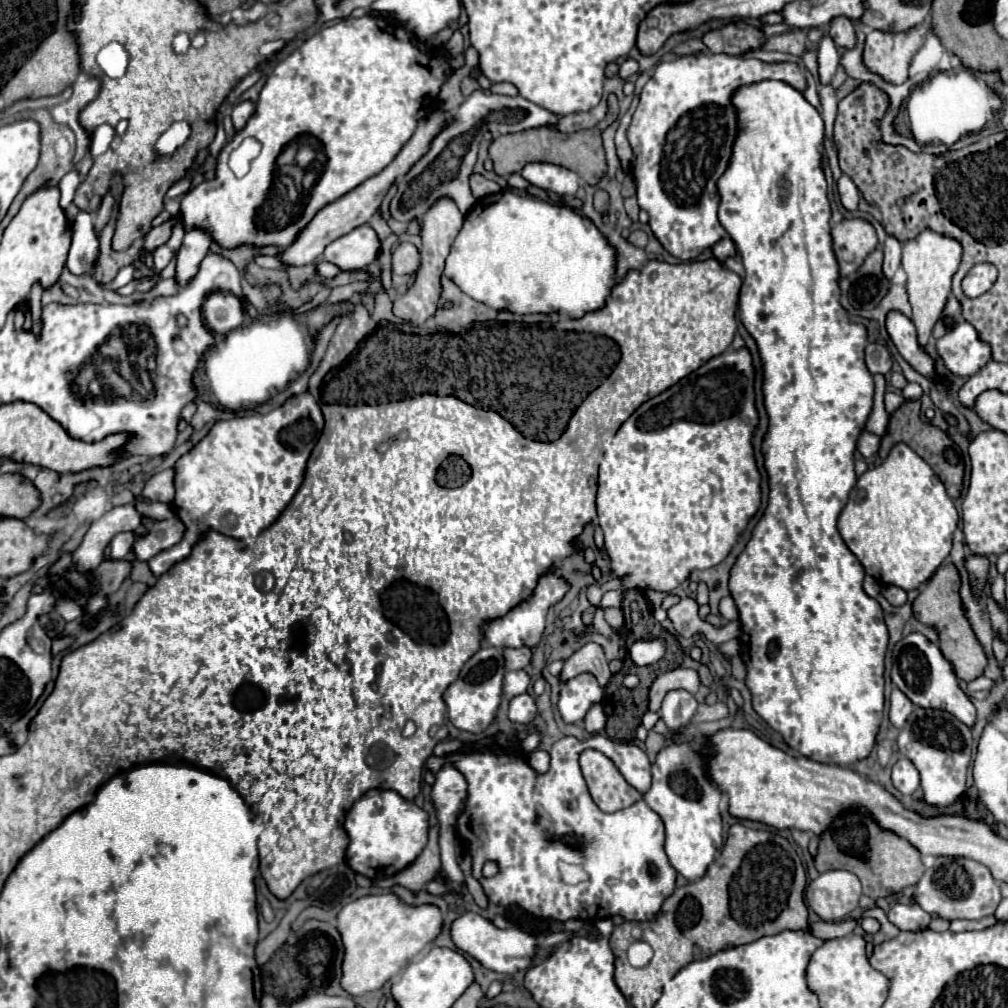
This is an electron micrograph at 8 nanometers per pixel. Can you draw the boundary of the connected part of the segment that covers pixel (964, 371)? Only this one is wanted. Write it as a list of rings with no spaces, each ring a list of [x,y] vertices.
[[[958,323],[950,333],[936,341],[938,353],[954,375],[974,375],[986,361],[992,361],[990,345],[978,337],[978,331],[968,323]]]

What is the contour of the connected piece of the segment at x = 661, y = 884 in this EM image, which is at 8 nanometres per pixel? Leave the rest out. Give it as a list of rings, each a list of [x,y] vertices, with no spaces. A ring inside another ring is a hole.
[[[592,735],[588,741],[578,741],[576,737],[564,737],[554,743],[550,753],[550,771],[540,775],[536,773],[524,755],[518,751],[482,751],[482,753],[456,753],[448,757],[430,757],[426,767],[436,773],[444,763],[452,761],[468,781],[468,801],[466,801],[466,817],[458,817],[456,831],[458,837],[466,843],[468,853],[474,859],[472,873],[482,883],[488,899],[496,905],[520,905],[528,913],[536,917],[550,917],[558,921],[582,919],[596,923],[598,919],[622,915],[628,921],[650,921],[660,911],[662,901],[674,891],[676,871],[670,865],[664,853],[664,825],[662,819],[646,805],[646,801],[636,801],[634,805],[616,811],[604,813],[592,801],[588,785],[580,771],[580,753],[584,749],[596,749],[610,757],[622,777],[636,791],[646,793],[650,789],[650,759],[648,755],[630,743],[618,743],[604,735]],[[486,861],[496,861],[498,873],[490,879],[482,877],[482,867]],[[558,863],[578,863],[584,865],[588,875],[586,881],[576,885],[568,885],[562,881]],[[648,863],[658,867],[656,875],[650,875]]]

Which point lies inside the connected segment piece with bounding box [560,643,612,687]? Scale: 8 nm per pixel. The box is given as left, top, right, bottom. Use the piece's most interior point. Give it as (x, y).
(590, 658)

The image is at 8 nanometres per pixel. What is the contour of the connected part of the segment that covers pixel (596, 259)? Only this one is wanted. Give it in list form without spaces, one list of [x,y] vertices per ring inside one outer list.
[[[500,191],[480,199],[466,215],[464,227],[454,239],[446,257],[444,275],[452,279],[466,295],[486,303],[492,309],[510,313],[564,313],[578,319],[584,313],[596,311],[606,303],[614,287],[616,253],[596,229],[596,225],[566,207],[554,207],[544,201]]]

